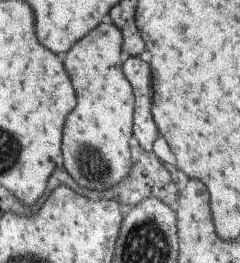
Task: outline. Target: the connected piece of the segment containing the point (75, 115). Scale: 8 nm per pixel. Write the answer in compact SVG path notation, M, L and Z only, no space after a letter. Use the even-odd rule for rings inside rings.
M100 22L64 57L64 69L76 93L76 105L62 127L64 169L80 187L91 191L108 191L130 173L128 140L132 136L134 97L122 73L121 45L120 30L114 24Z

